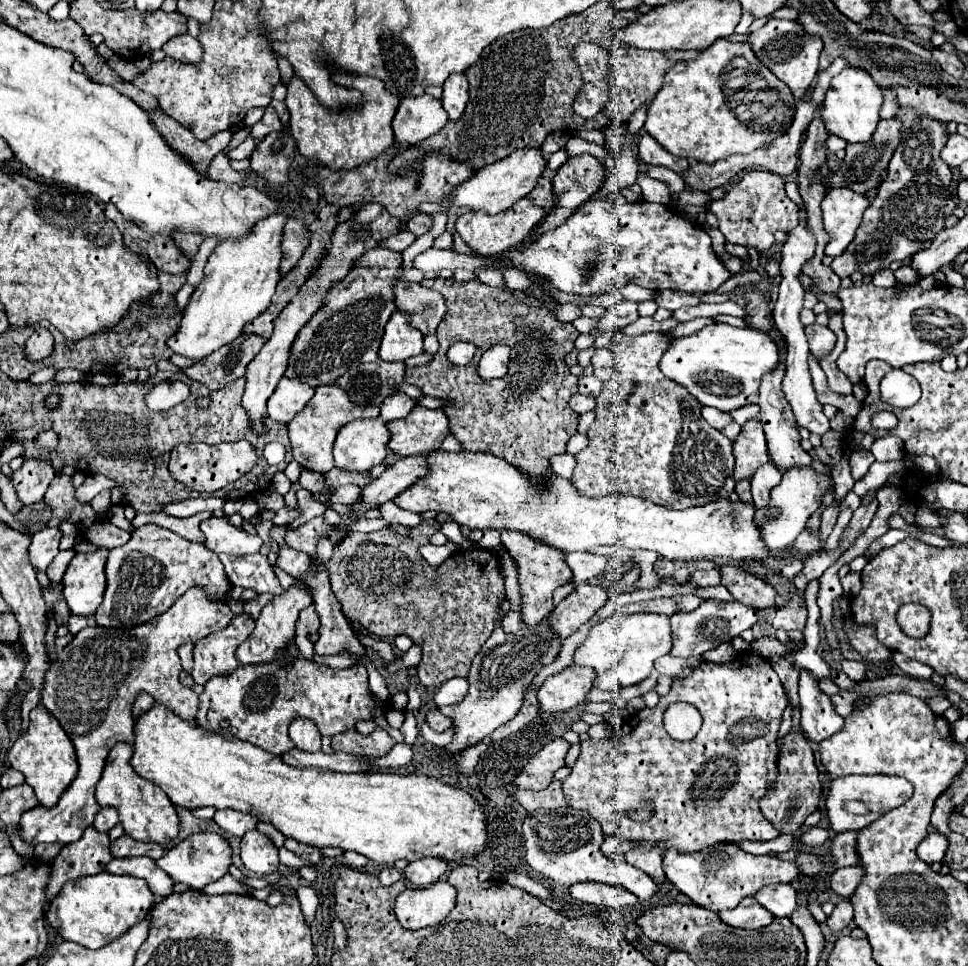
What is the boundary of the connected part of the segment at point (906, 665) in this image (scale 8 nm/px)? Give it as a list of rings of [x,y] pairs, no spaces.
[[[895,651],[895,653],[891,653],[891,655],[893,655],[891,661],[897,663],[899,669],[901,669],[903,673],[907,673],[909,677],[929,679],[929,677],[933,675],[933,669],[931,669],[929,665],[925,665],[925,663],[919,663],[919,661],[915,661],[915,659],[909,659],[907,655],[903,655],[903,653],[899,653],[899,651]]]

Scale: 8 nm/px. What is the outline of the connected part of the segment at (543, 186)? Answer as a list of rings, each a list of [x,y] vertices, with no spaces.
[[[541,177],[541,181],[533,189],[533,193],[529,193],[529,197],[533,199],[535,205],[539,205],[543,209],[553,209],[557,205],[557,199],[553,195],[553,183],[547,177]]]

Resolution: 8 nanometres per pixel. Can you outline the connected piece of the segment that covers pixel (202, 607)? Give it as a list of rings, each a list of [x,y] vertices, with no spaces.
[[[189,589],[185,597],[165,611],[157,621],[133,629],[81,629],[75,639],[57,655],[57,663],[45,673],[43,705],[57,717],[69,735],[79,763],[79,773],[59,797],[53,809],[37,805],[21,817],[21,837],[29,843],[59,843],[67,845],[81,839],[81,833],[93,825],[101,805],[95,801],[95,785],[101,779],[105,761],[115,743],[133,743],[131,705],[139,691],[147,691],[157,703],[169,707],[185,721],[193,721],[197,713],[197,693],[179,683],[177,647],[195,643],[219,629],[225,629],[233,619],[229,605],[213,605],[205,601],[201,589]]]

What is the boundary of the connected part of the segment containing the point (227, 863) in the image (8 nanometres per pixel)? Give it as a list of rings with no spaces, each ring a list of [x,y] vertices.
[[[197,833],[193,837],[187,837],[177,847],[169,849],[161,859],[157,859],[157,865],[169,873],[169,877],[177,883],[187,883],[191,889],[201,891],[205,885],[219,881],[223,875],[229,873],[231,867],[231,847],[229,841],[223,839],[217,833]]]

